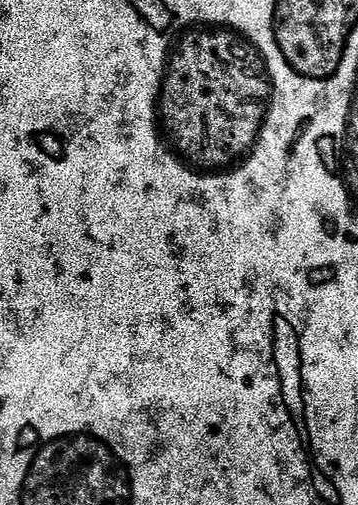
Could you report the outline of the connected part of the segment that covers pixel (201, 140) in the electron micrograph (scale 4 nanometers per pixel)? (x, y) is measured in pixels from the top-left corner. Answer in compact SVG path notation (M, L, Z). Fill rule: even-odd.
M189 21L189 25L181 25L173 37L169 37L169 45L165 45L165 57L161 57L161 77L157 77L157 97L153 97L153 129L157 129L157 145L165 149L165 157L173 157L185 173L193 173L193 177L229 177L229 173L237 173L237 169L245 169L249 161L253 161L253 153L257 153L257 145L261 145L261 137L265 137L265 125L269 125L269 117L273 117L273 105L277 105L277 77L273 77L273 69L269 69L269 57L265 57L265 49L245 33L245 29L237 29L237 25L225 25L225 21Z

